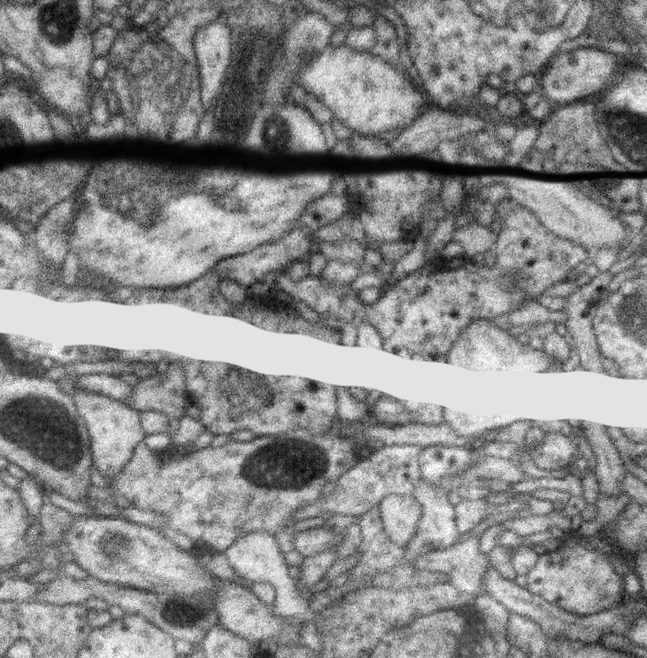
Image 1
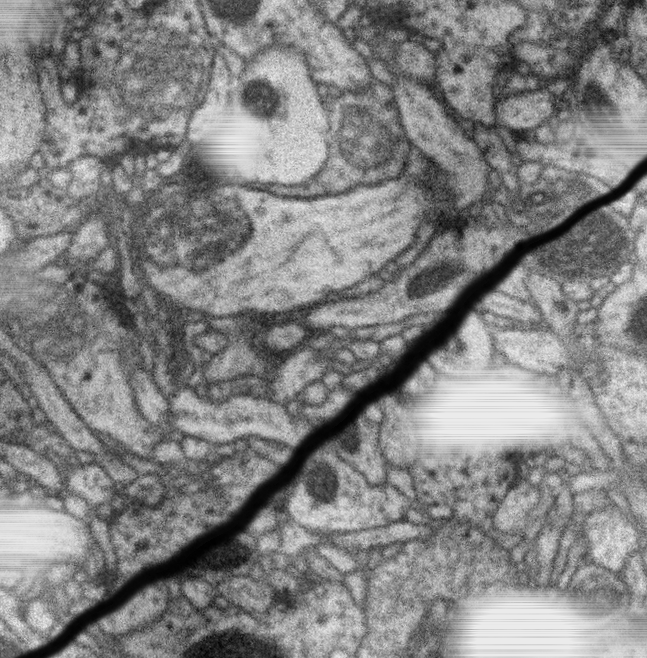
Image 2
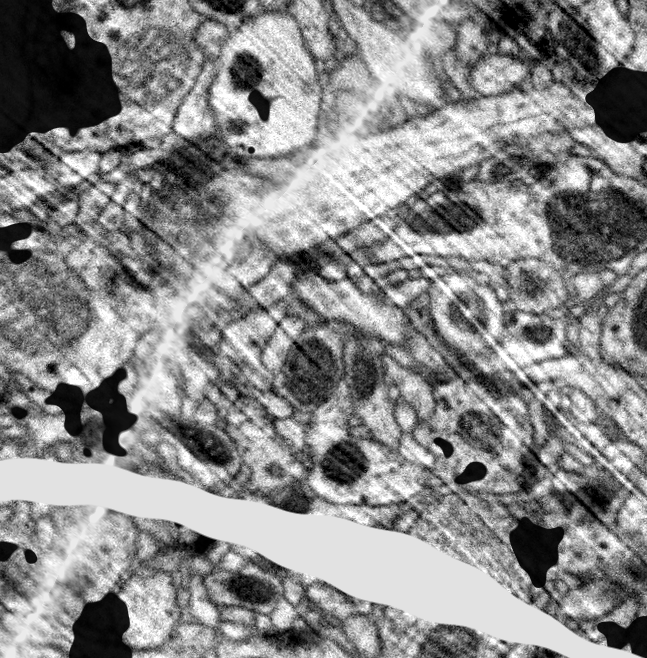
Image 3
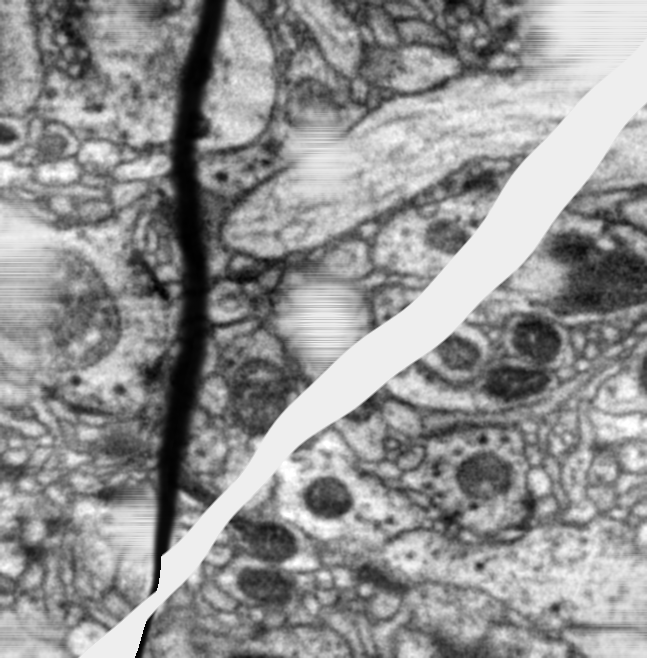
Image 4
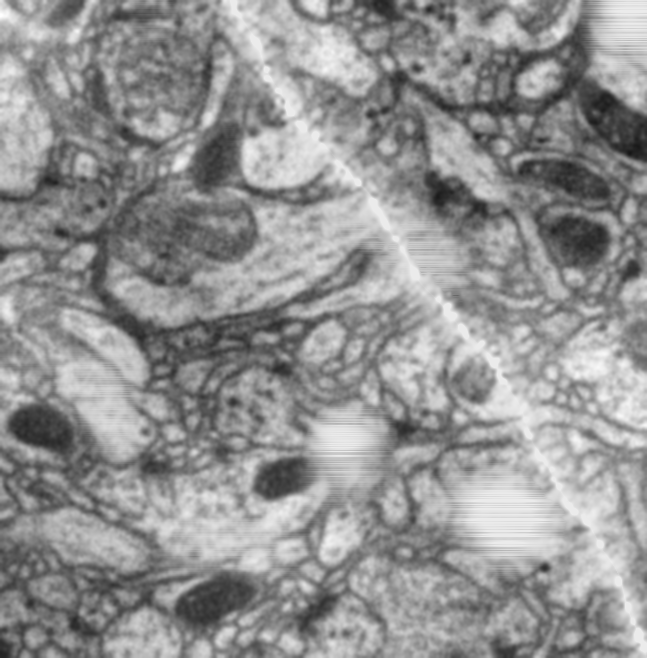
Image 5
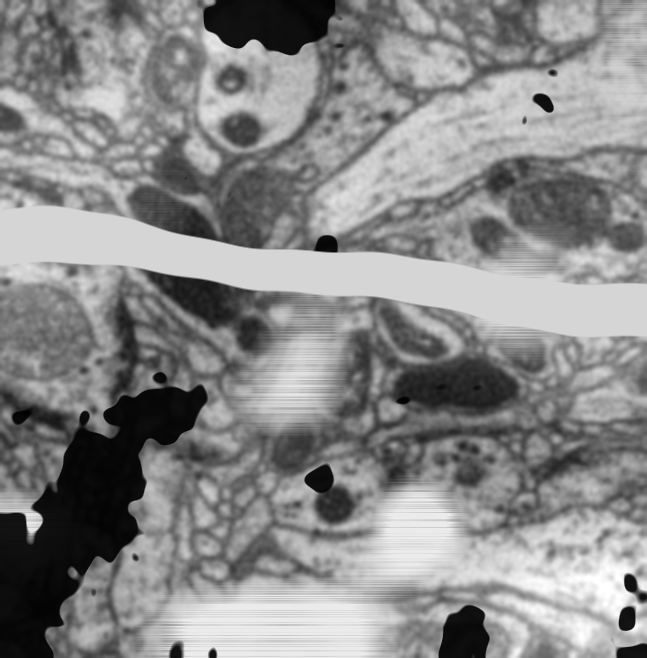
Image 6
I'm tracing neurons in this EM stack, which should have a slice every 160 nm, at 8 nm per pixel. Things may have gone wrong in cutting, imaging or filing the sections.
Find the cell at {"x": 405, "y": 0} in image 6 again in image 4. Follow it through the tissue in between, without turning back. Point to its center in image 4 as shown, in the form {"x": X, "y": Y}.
{"x": 383, "y": 31}

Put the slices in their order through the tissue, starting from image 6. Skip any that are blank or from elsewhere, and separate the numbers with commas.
6, 4, 3, 2, 5, 1

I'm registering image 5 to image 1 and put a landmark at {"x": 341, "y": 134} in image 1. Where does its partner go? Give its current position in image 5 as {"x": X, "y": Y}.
{"x": 328, "y": 119}

